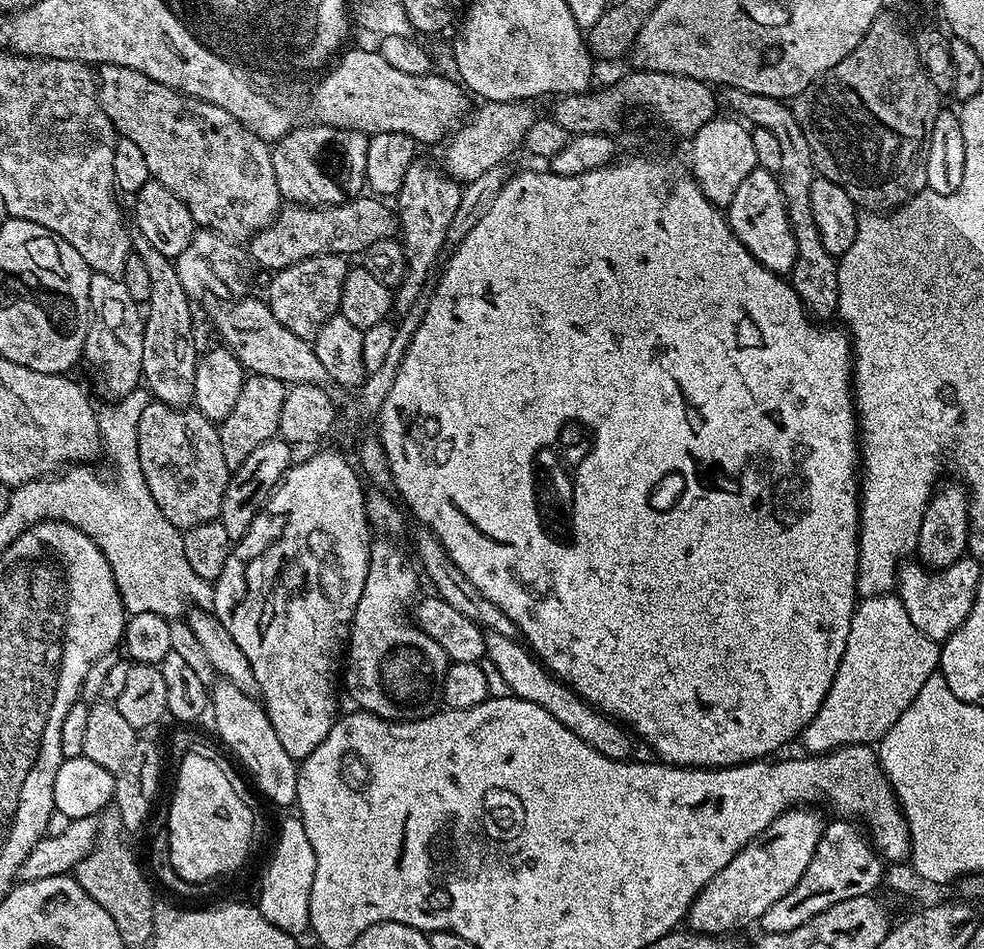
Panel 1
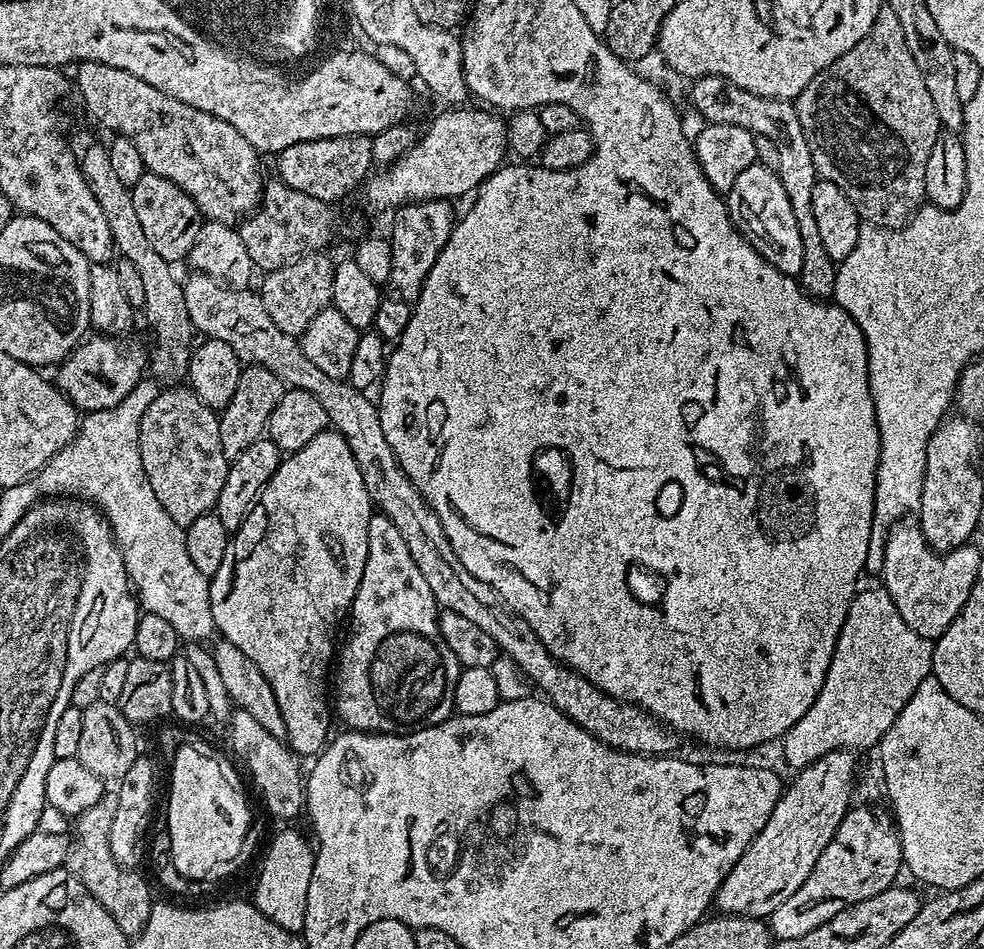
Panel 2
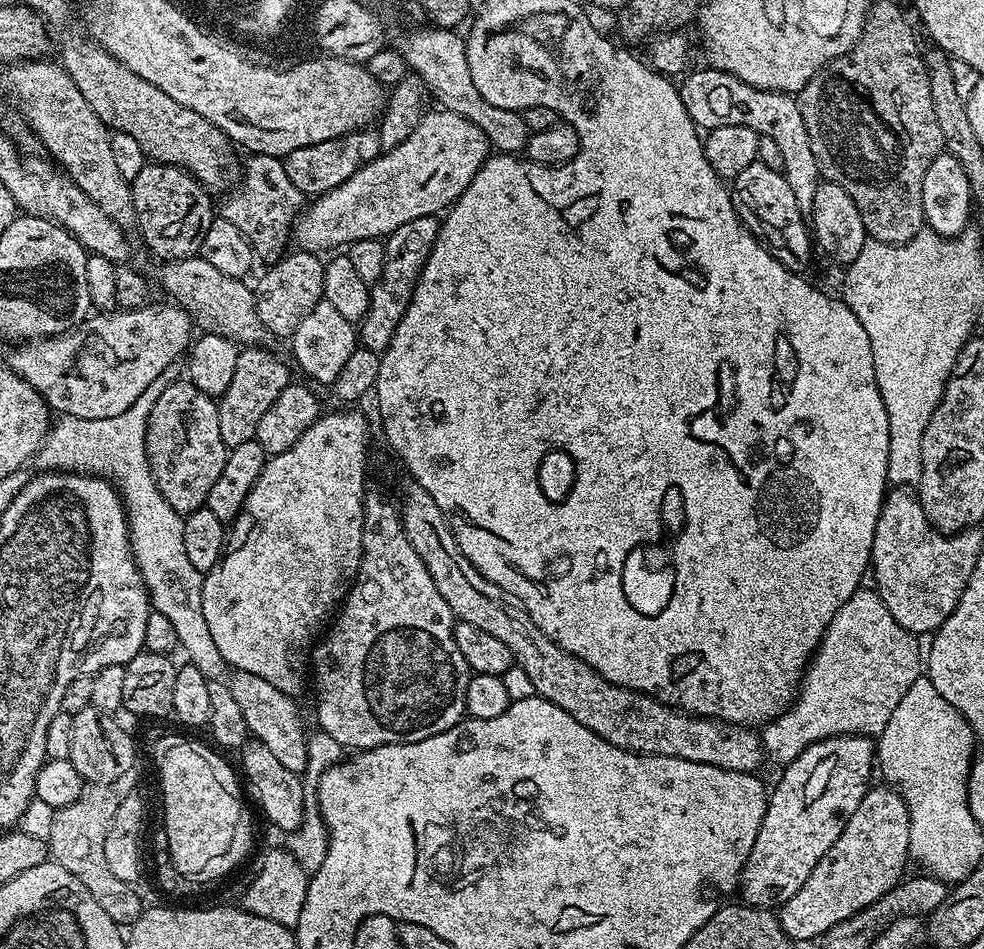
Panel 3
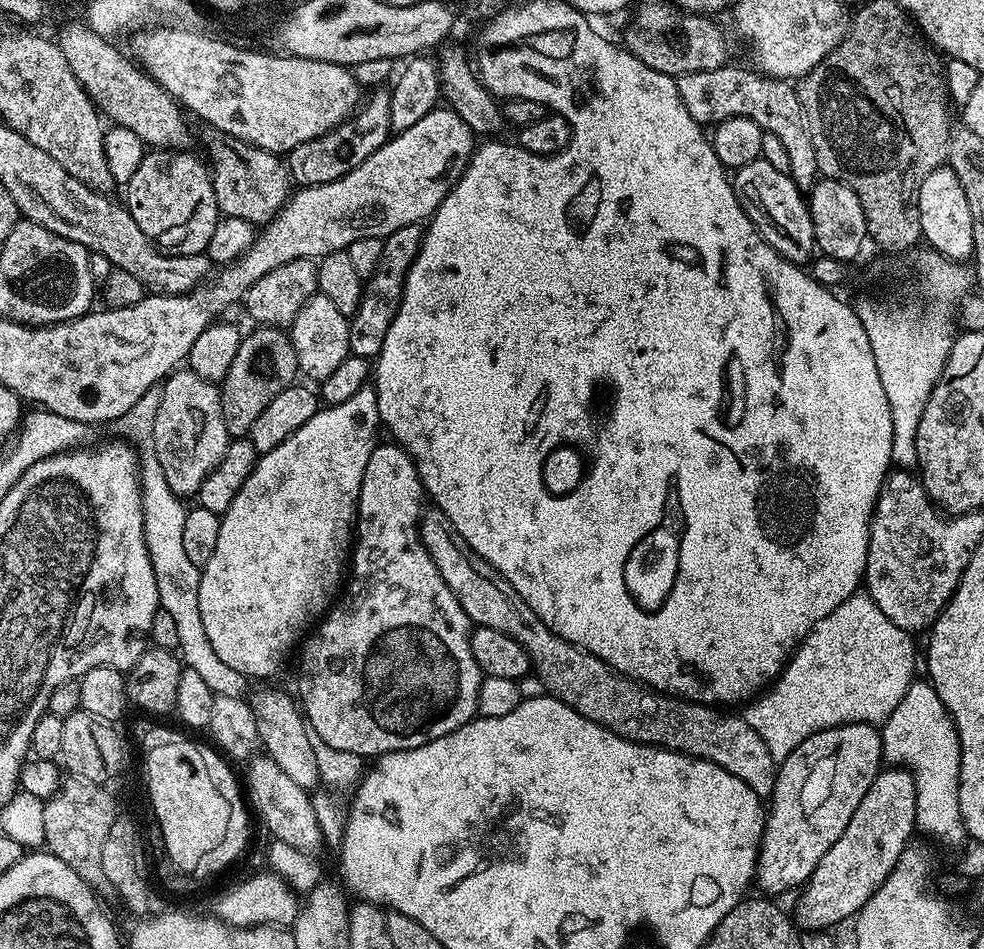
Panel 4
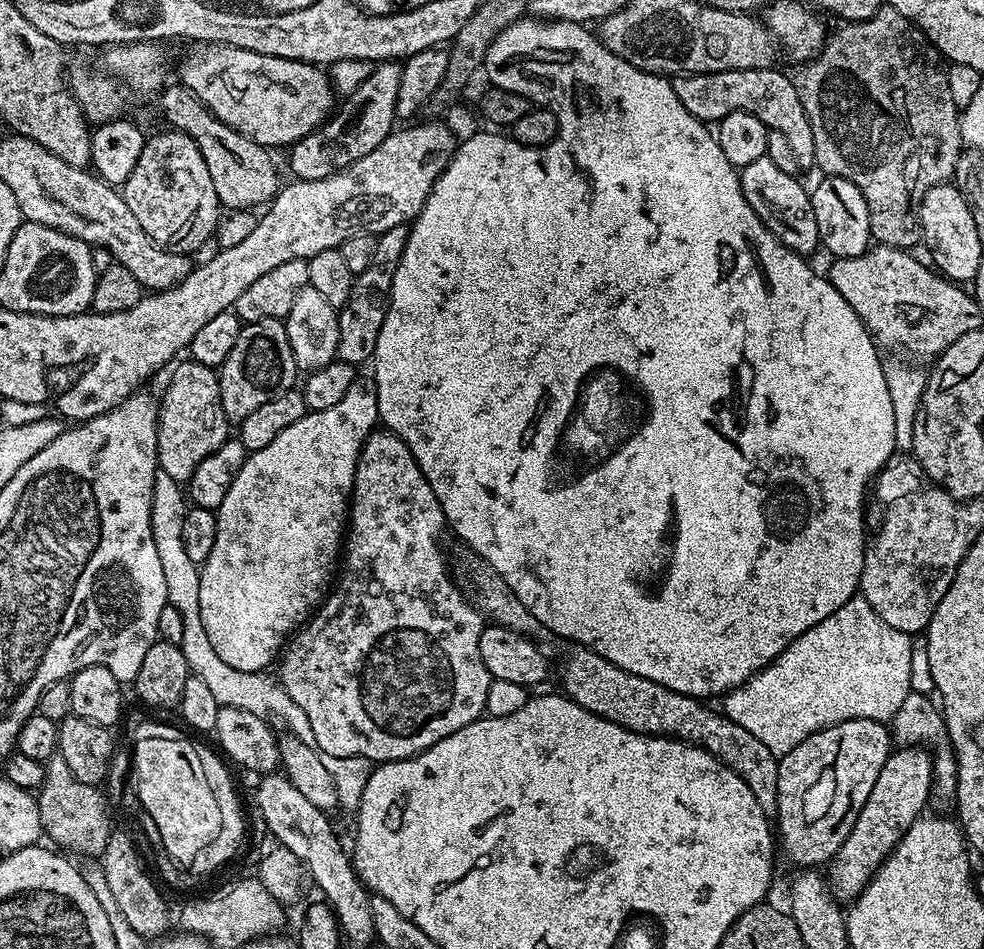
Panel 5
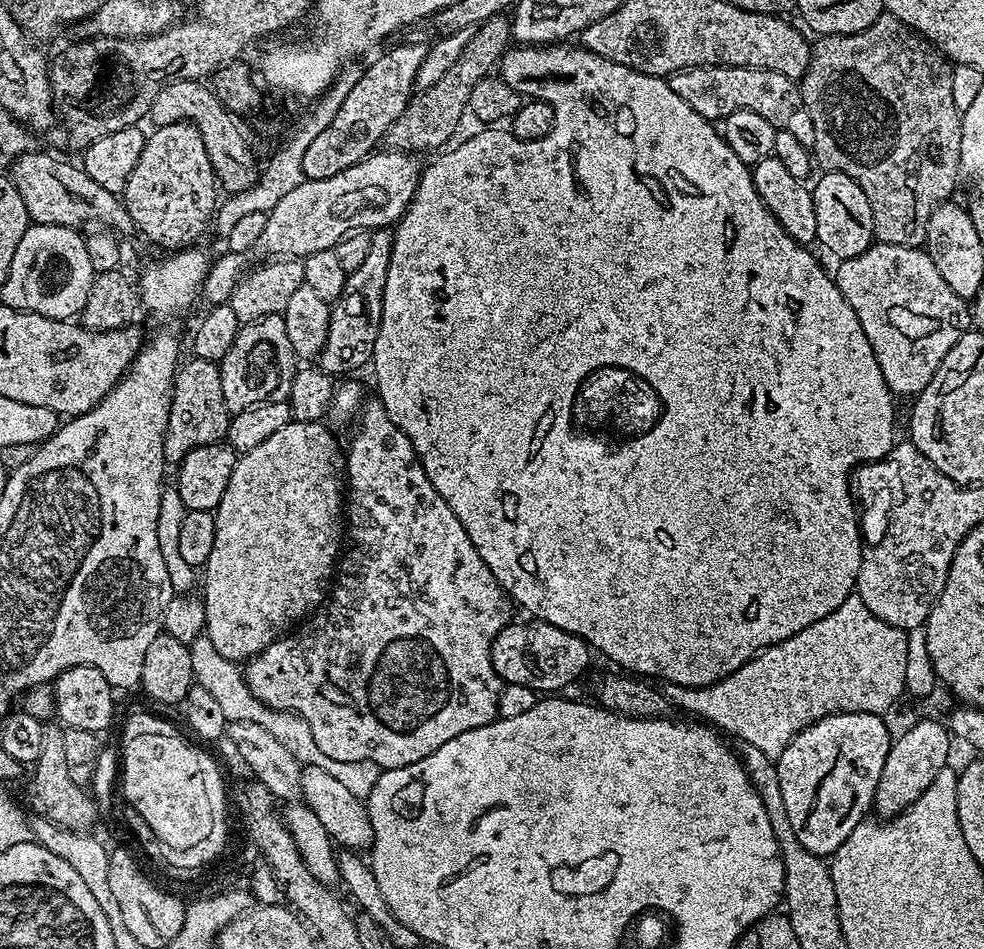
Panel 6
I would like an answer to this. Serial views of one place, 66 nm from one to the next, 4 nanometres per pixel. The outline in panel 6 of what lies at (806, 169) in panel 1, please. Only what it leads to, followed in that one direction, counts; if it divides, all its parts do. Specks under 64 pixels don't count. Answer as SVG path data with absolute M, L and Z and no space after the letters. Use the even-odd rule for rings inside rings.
M710 66L676 72L667 77L667 82L670 90L674 90L674 94L678 94L678 98L690 106L690 110L698 110L702 118L722 122L734 114L734 110L754 110L754 114L762 114L762 118L766 118L766 122L773 124L777 130L794 134L802 146L811 149L814 142L814 121L810 119L810 110L806 110L806 102L802 102L797 81L786 78L786 74L765 68Z

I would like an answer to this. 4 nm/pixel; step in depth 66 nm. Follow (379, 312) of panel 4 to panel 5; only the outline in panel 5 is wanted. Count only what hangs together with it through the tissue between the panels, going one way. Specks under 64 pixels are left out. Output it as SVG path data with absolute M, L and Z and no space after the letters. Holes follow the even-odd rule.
M399 224L390 230L376 236L376 249L374 258L366 270L355 273L350 298L339 309L340 321L338 322L338 350L336 360L341 364L361 366L373 359L378 346L378 330L382 330L382 322L386 318L388 299L392 293L394 272L398 270L402 250L406 250L408 241L408 224Z

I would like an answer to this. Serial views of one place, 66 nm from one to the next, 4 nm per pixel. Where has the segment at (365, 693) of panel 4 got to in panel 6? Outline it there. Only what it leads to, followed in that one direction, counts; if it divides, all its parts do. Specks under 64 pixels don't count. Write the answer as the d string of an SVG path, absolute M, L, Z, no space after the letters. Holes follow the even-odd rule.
M372 402L364 408L360 416L360 425L356 428L356 437L346 444L346 543L338 560L338 571L330 588L330 595L323 605L311 613L295 630L279 637L266 650L262 650L243 665L244 681L250 686L252 696L271 708L285 708L287 712L296 712L310 726L314 742L329 758L338 758L338 762L374 762L381 770L401 768L414 762L422 762L426 754L434 754L442 742L458 738L471 728L486 726L498 716L498 698L502 681L496 675L490 650L494 638L513 619L513 601L504 587L494 578L490 566L482 562L470 534L458 522L454 510L446 506L446 498L434 490L426 470L416 457L414 446L406 434L386 414L378 402Z

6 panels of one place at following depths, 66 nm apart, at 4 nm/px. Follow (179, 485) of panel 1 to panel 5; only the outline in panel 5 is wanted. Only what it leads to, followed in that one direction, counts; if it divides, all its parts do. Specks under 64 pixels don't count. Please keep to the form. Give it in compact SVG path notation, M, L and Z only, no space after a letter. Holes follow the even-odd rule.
M191 358L185 360L185 364L177 363L171 369L172 377L164 388L164 397L161 395L158 400L156 418L156 462L159 471L181 482L187 482L205 458L214 454L214 450L218 450L218 446L222 446L222 442L230 436L230 422L220 401L217 369L202 366Z

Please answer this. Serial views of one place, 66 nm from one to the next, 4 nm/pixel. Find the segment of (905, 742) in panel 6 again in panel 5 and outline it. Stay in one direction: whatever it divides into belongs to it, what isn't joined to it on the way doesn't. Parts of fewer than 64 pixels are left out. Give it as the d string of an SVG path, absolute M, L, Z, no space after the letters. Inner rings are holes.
M900 746L886 758L882 774L878 774L878 782L874 782L874 790L870 790L866 806L862 806L846 842L842 842L827 865L826 879L837 900L851 902L860 895L880 863L896 849L904 831L927 809L924 807L928 804L928 795L931 797L934 792L932 757L933 753L923 746Z

